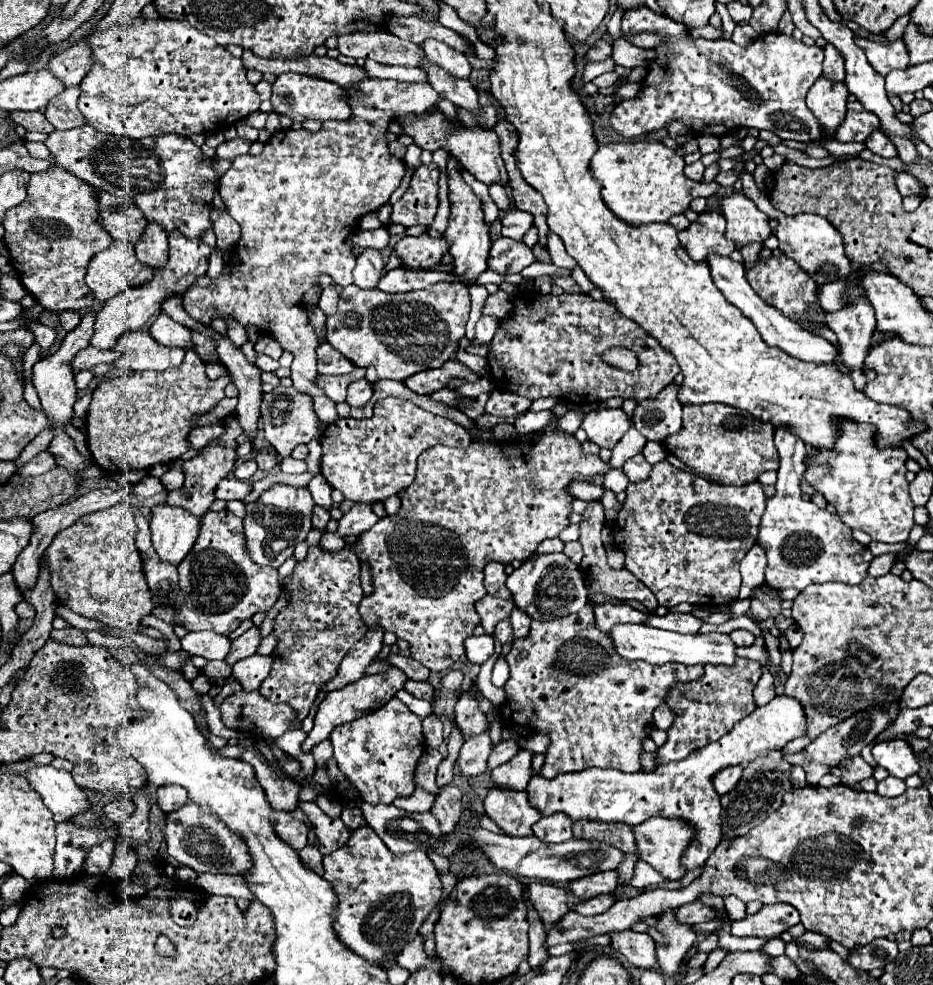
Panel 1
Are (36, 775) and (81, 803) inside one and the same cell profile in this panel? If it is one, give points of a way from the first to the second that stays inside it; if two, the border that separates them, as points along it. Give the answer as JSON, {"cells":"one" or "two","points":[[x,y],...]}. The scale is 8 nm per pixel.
{"cells":"one","points":[[80,803]]}

